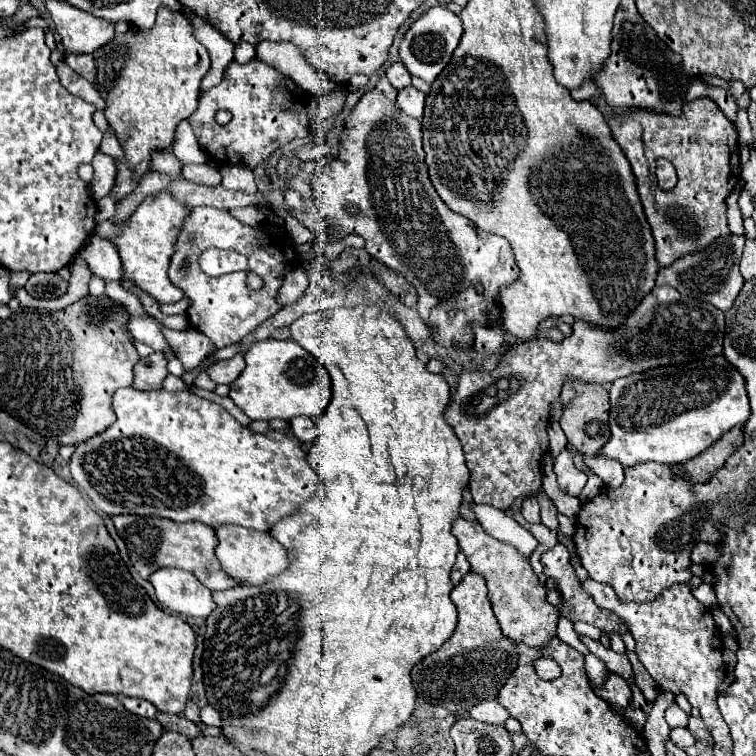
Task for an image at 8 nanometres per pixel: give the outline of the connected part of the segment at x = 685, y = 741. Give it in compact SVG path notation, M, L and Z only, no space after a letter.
M674 727L674 729L670 729L670 741L676 747L680 747L680 749L694 745L694 737L692 737L692 733L686 727Z

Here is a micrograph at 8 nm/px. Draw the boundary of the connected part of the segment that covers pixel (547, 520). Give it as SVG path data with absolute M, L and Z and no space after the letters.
M540 489L536 493L538 503L540 503L540 515L542 515L542 523L548 529L558 529L558 519L556 519L556 505L546 497L546 493Z

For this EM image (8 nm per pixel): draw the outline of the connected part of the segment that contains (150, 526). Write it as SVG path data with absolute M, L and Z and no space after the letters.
M116 515L112 517L112 521L116 525L118 535L126 541L128 555L142 579L148 579L160 567L180 567L194 573L210 591L222 591L238 585L234 583L234 579L230 579L230 575L222 571L222 565L214 555L218 537L212 527L206 527L198 521L174 523L170 519L140 515Z

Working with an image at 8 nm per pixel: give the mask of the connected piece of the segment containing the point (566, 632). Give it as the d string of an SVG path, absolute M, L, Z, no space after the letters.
M564 616L559 618L557 636L561 641L567 643L583 655L587 655L589 653L589 650L580 641L578 634L573 629L573 622Z

